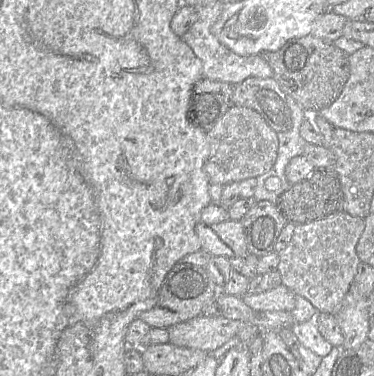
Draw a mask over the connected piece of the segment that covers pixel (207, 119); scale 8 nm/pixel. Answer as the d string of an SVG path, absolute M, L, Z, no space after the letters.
M200 78L192 87L187 112L189 122L208 132L232 106L235 85Z

